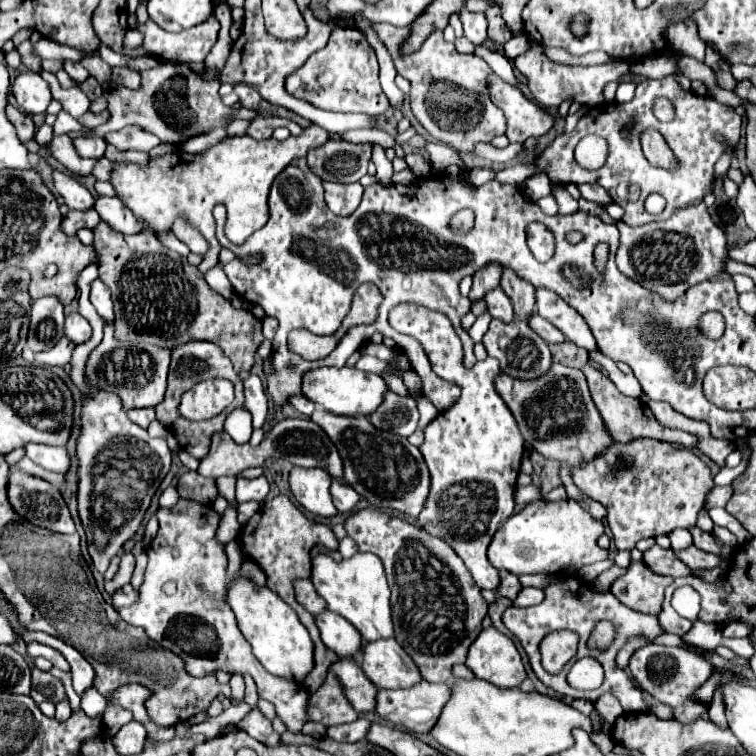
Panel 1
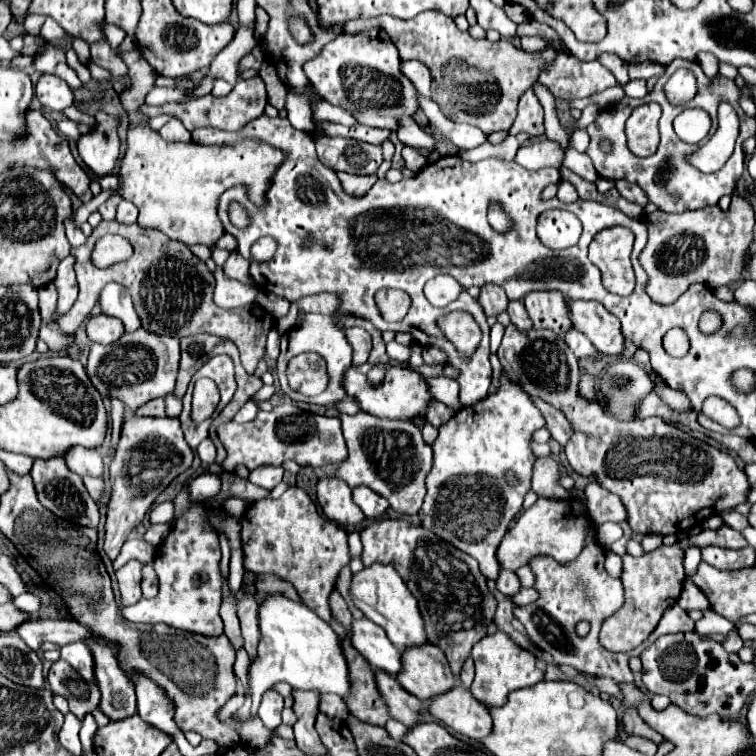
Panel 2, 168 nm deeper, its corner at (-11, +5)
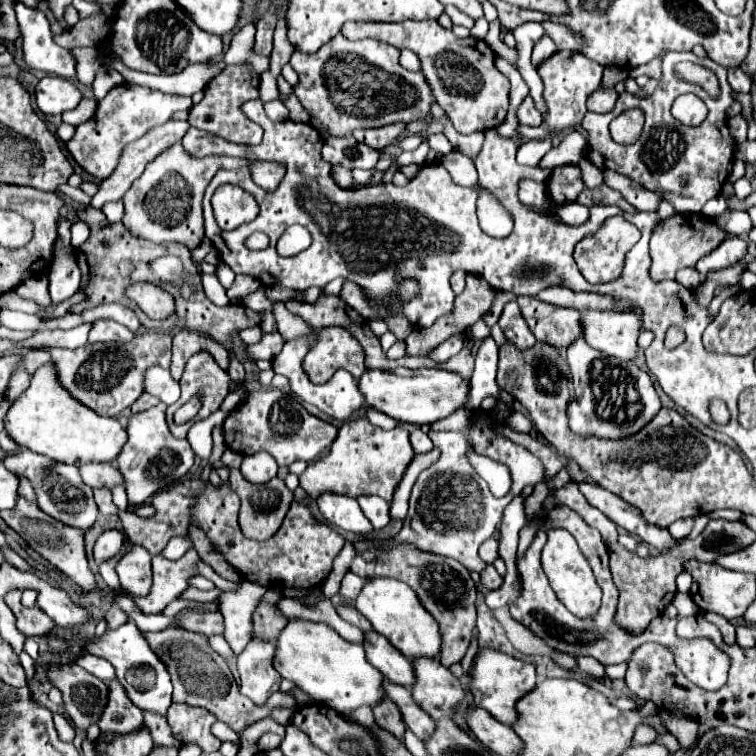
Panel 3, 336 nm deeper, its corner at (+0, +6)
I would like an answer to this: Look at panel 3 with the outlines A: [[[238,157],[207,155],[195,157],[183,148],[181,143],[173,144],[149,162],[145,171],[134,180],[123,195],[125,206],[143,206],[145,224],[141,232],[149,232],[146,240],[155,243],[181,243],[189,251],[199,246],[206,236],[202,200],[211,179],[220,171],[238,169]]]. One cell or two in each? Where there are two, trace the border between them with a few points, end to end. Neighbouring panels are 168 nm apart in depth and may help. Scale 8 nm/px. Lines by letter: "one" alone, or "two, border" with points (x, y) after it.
A: one

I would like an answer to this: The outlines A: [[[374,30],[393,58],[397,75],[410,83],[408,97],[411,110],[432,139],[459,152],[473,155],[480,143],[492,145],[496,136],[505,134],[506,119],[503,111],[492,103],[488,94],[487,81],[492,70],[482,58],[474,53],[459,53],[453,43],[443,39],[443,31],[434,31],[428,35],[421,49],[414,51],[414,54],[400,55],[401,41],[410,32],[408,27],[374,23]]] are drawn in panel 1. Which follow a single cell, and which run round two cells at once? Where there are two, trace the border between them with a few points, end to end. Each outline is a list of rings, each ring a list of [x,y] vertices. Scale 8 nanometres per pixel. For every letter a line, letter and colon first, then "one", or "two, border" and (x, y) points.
A: one

